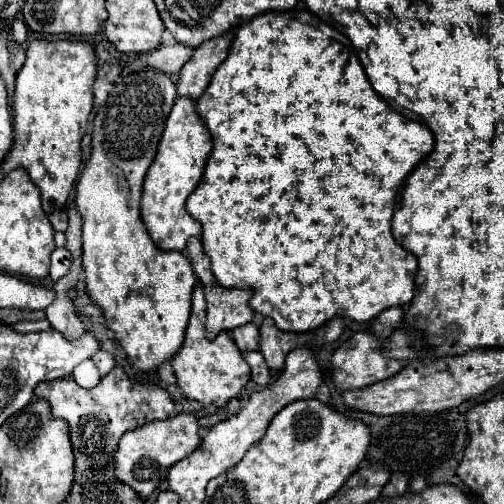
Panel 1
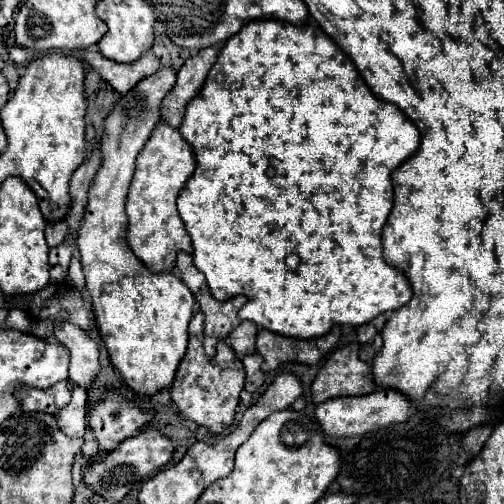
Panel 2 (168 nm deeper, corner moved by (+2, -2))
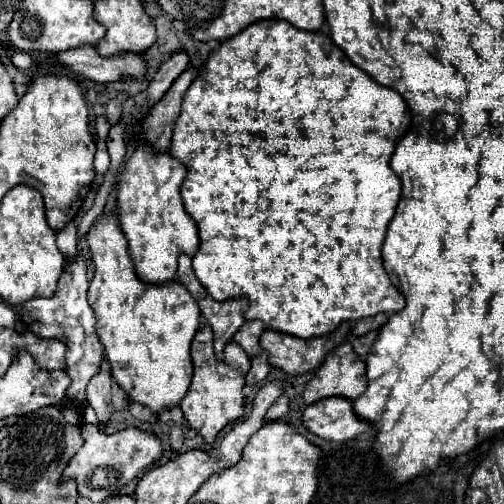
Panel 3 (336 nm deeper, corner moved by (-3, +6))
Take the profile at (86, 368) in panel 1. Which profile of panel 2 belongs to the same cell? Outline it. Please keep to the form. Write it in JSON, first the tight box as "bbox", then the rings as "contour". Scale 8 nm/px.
{"bbox":[55,384,88,436],"contour":[[[76,384],[72,390],[72,402],[55,414],[60,428],[68,436],[84,436],[86,431],[86,402],[88,402],[88,390]]]}

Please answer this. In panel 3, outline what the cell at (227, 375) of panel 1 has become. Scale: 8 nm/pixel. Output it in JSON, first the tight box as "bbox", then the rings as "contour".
{"bbox":[181,326,251,444],"contour":[[[205,326],[197,332],[193,344],[191,344],[191,356],[193,356],[193,382],[189,386],[187,396],[181,402],[181,410],[189,422],[189,426],[199,432],[205,442],[213,444],[217,434],[237,418],[245,414],[245,398],[243,398],[243,386],[245,386],[245,374],[251,368],[251,358],[245,354],[245,350],[239,344],[229,342],[225,346],[225,362],[217,362],[211,346],[211,328]]]}

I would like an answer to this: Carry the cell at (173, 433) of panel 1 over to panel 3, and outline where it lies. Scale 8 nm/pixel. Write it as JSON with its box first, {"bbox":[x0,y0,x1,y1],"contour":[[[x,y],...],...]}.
{"bbox":[63,424,163,502],"contour":[[[83,424],[81,426],[83,446],[77,450],[77,454],[69,460],[63,478],[77,482],[77,492],[91,502],[103,502],[109,496],[117,494],[125,484],[129,484],[139,472],[143,472],[147,466],[151,466],[155,460],[161,458],[163,446],[161,440],[155,438],[149,432],[141,432],[137,428],[127,428],[117,434],[105,434],[95,424]]]}

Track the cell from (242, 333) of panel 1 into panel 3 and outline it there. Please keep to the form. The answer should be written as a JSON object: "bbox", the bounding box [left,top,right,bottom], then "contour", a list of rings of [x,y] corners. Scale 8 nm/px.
{"bbox":[233,320,265,358],"contour":[[[249,320],[241,326],[241,330],[237,330],[237,334],[233,336],[233,342],[237,342],[251,358],[257,356],[261,352],[261,346],[259,346],[259,338],[265,330],[265,324],[261,320]]]}

